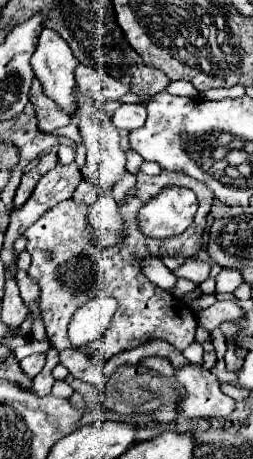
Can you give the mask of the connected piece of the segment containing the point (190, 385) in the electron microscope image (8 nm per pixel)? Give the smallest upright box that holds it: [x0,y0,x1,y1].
[175,365,235,419]

